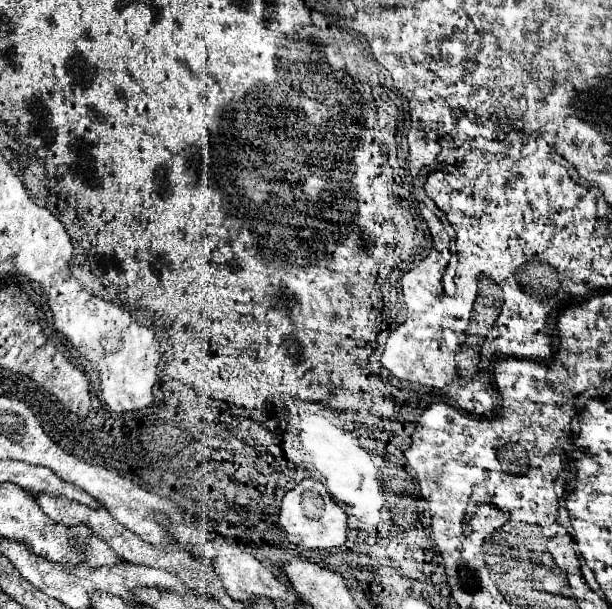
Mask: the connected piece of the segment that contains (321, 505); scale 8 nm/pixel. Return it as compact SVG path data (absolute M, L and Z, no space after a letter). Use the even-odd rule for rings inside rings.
M304 479L300 481L294 489L290 489L284 499L282 507L278 513L278 523L284 531L294 531L294 539L290 543L304 547L304 549L330 549L344 545L346 541L346 513L332 501L332 497L326 491L326 485L314 481L314 479Z

